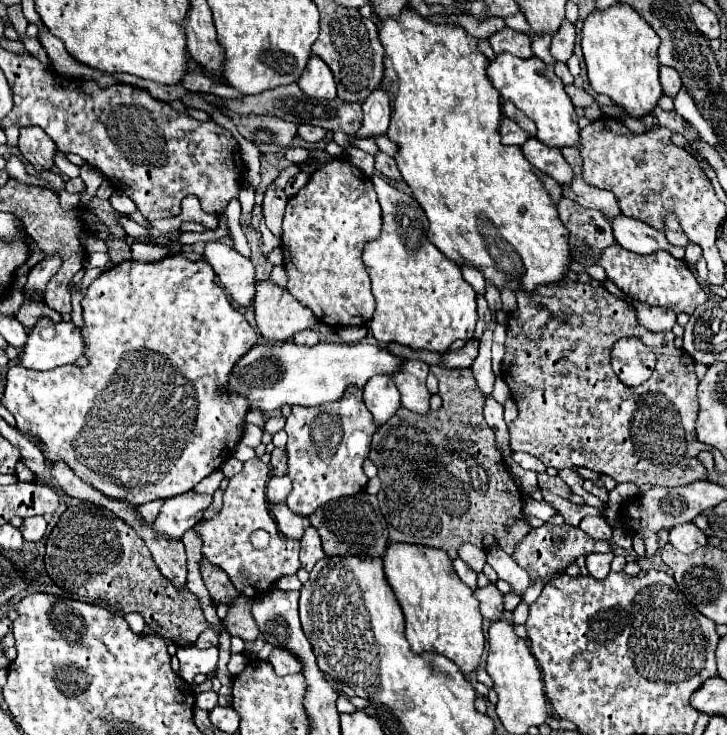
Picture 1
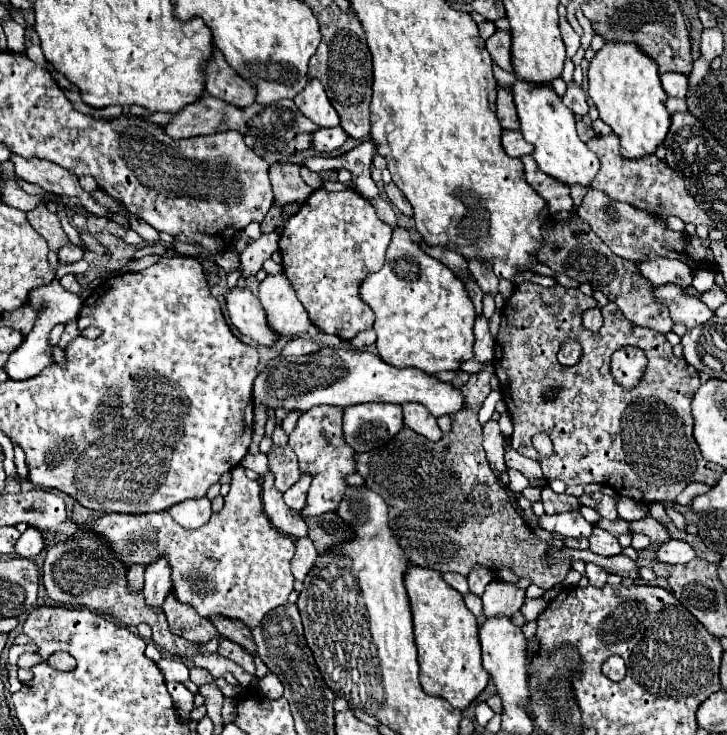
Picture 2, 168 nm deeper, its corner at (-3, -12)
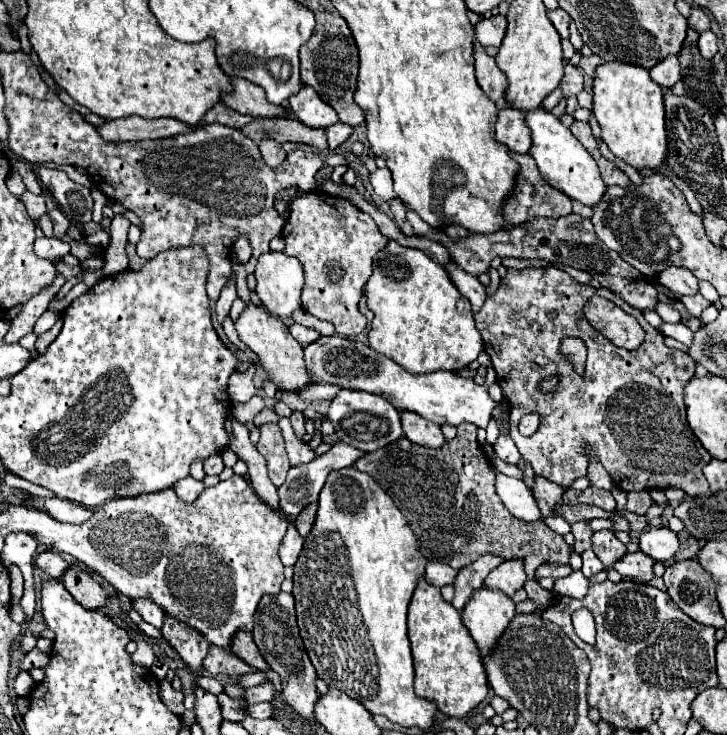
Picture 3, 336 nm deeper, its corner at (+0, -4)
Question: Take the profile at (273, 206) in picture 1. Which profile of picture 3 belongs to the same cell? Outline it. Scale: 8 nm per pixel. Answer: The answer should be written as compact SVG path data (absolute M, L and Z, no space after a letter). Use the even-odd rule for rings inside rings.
M263 140L263 144L259 144L259 150L261 150L261 156L263 156L265 164L273 170L277 170L287 158L285 150L279 144L275 144L273 140Z

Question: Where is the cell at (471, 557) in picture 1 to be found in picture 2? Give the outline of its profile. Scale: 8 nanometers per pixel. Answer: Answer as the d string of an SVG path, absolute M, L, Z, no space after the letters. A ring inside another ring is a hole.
M474 566L468 574L468 586L470 586L470 592L476 594L476 596L482 596L484 594L484 588L486 584L490 584L494 580L494 574L484 568L484 566Z

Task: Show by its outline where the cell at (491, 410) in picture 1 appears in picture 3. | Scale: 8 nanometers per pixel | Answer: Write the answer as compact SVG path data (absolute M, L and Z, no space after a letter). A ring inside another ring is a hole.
M535 476L533 478L533 496L537 500L537 506L541 510L543 516L551 514L551 508L555 504L561 504L561 496L563 496L563 488L551 480L545 480L543 476Z

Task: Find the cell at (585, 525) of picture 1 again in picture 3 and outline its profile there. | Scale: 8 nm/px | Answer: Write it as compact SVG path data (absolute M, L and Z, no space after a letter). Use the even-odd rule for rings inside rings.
M599 530L599 532L593 532L591 536L593 540L593 552L597 554L597 558L607 566L611 568L611 564L615 560L619 560L627 550L625 550L625 544L621 544L615 536L613 530Z

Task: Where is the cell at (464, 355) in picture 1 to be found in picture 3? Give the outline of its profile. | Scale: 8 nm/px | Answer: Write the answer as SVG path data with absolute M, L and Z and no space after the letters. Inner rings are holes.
M449 264L447 266L447 272L453 278L453 284L459 288L459 292L465 298L469 298L471 310L473 312L479 312L479 308L483 308L483 304L487 300L487 294L485 294L483 284L479 280L475 280L473 276L467 276L467 272L463 272L457 264Z

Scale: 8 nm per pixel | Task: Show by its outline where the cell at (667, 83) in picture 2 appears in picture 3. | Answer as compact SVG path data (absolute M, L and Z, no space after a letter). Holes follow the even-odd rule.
M669 56L667 60L661 60L655 68L651 68L651 78L663 86L663 88L671 88L679 82L679 60L675 56Z

